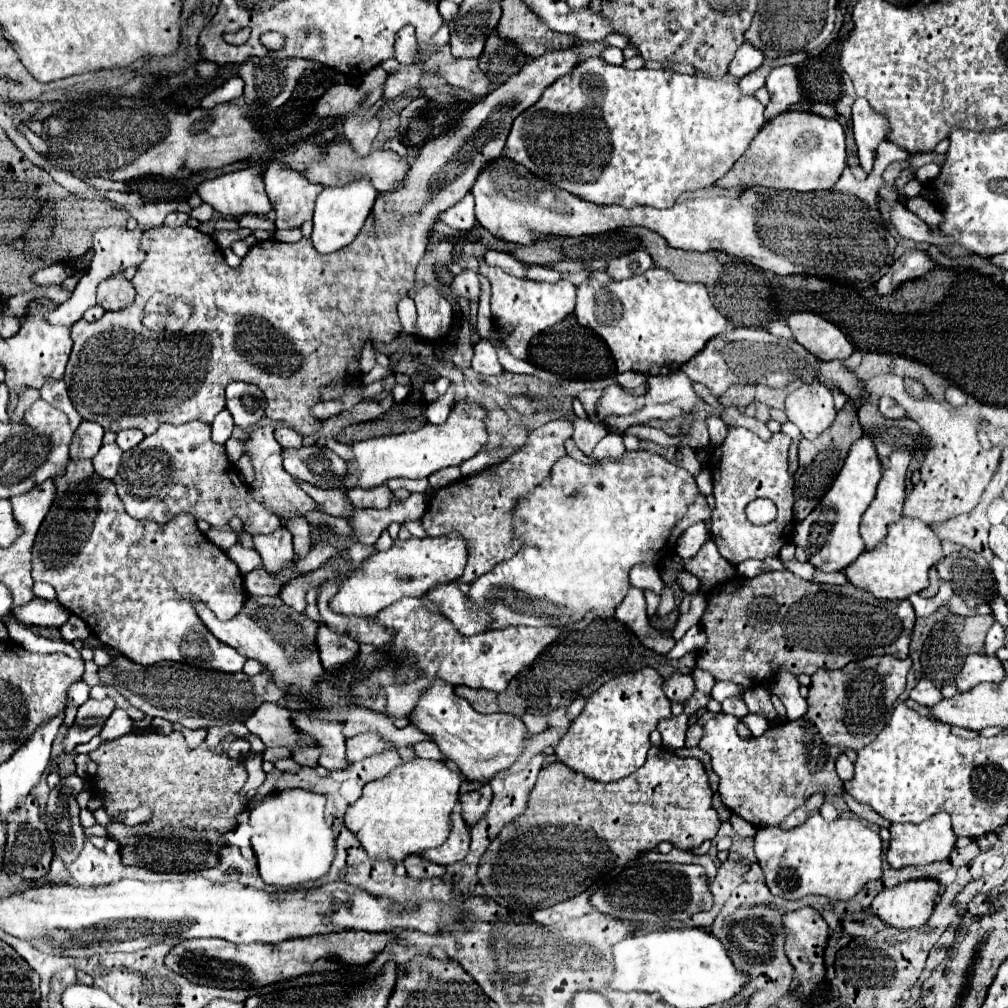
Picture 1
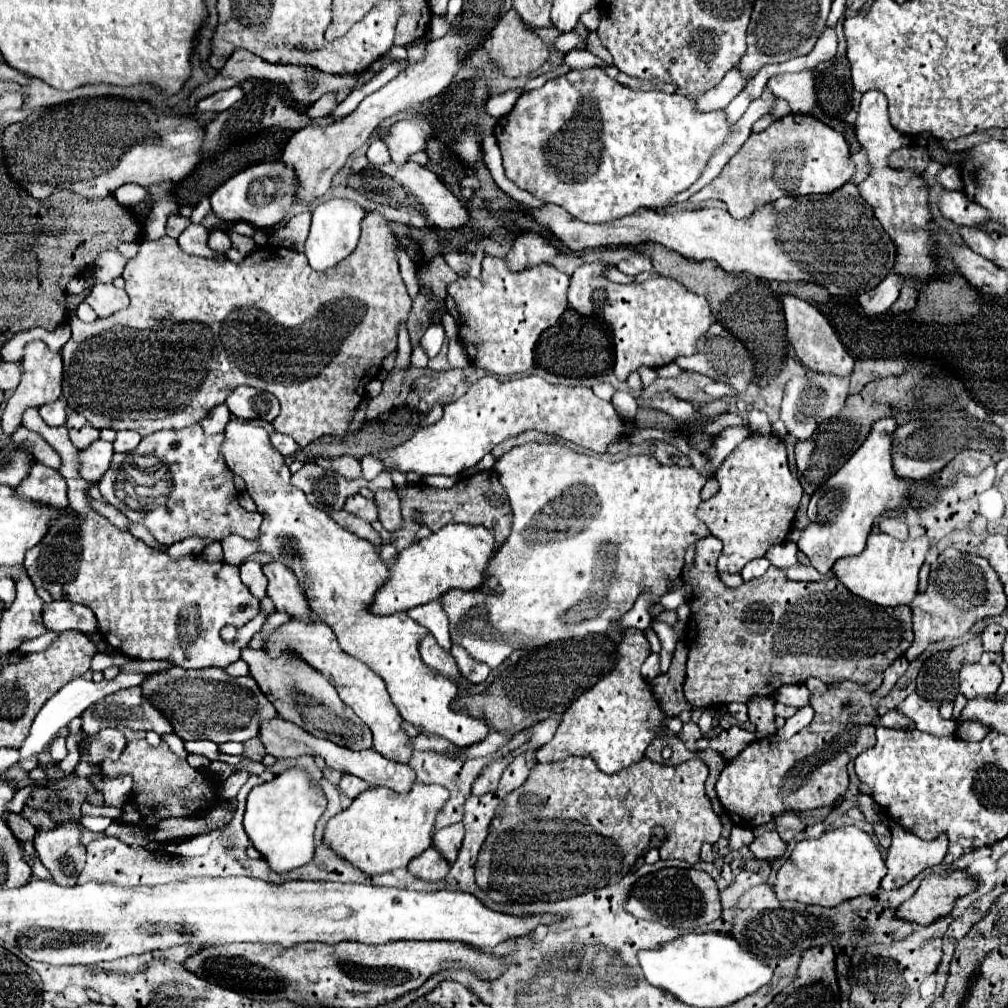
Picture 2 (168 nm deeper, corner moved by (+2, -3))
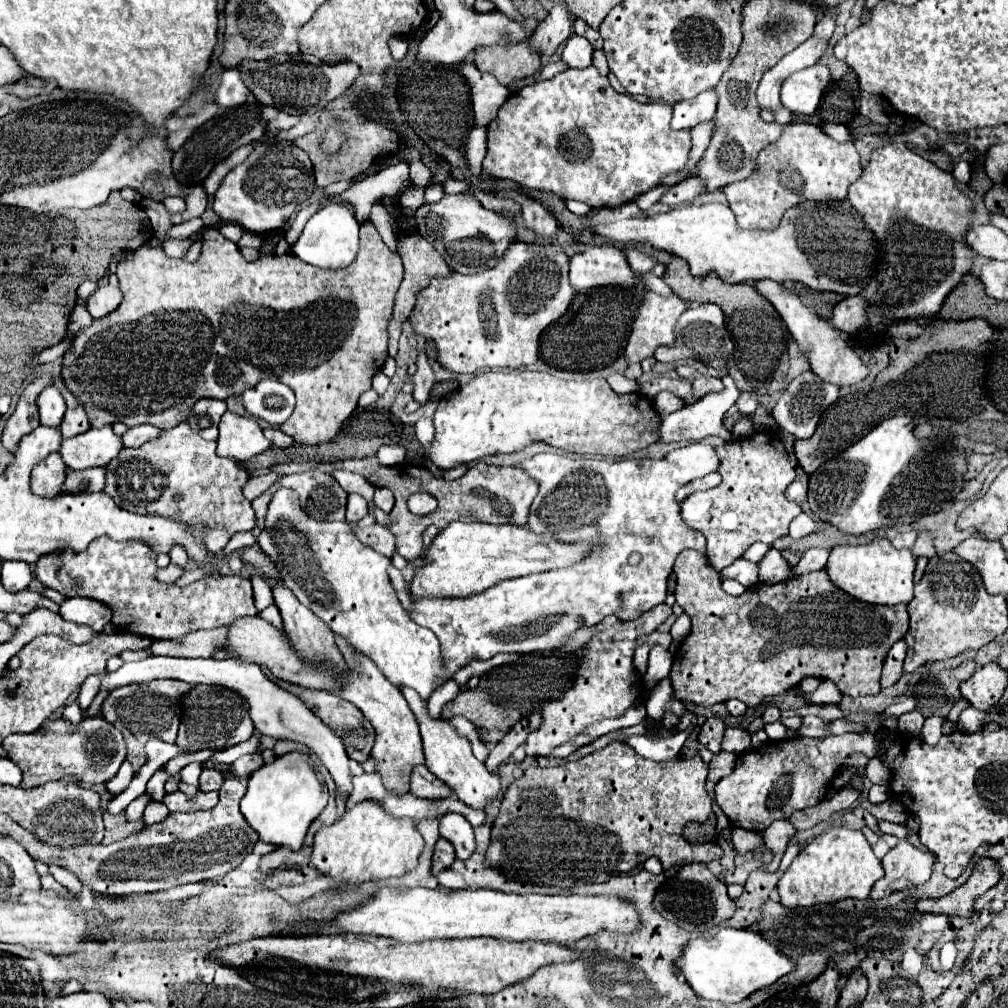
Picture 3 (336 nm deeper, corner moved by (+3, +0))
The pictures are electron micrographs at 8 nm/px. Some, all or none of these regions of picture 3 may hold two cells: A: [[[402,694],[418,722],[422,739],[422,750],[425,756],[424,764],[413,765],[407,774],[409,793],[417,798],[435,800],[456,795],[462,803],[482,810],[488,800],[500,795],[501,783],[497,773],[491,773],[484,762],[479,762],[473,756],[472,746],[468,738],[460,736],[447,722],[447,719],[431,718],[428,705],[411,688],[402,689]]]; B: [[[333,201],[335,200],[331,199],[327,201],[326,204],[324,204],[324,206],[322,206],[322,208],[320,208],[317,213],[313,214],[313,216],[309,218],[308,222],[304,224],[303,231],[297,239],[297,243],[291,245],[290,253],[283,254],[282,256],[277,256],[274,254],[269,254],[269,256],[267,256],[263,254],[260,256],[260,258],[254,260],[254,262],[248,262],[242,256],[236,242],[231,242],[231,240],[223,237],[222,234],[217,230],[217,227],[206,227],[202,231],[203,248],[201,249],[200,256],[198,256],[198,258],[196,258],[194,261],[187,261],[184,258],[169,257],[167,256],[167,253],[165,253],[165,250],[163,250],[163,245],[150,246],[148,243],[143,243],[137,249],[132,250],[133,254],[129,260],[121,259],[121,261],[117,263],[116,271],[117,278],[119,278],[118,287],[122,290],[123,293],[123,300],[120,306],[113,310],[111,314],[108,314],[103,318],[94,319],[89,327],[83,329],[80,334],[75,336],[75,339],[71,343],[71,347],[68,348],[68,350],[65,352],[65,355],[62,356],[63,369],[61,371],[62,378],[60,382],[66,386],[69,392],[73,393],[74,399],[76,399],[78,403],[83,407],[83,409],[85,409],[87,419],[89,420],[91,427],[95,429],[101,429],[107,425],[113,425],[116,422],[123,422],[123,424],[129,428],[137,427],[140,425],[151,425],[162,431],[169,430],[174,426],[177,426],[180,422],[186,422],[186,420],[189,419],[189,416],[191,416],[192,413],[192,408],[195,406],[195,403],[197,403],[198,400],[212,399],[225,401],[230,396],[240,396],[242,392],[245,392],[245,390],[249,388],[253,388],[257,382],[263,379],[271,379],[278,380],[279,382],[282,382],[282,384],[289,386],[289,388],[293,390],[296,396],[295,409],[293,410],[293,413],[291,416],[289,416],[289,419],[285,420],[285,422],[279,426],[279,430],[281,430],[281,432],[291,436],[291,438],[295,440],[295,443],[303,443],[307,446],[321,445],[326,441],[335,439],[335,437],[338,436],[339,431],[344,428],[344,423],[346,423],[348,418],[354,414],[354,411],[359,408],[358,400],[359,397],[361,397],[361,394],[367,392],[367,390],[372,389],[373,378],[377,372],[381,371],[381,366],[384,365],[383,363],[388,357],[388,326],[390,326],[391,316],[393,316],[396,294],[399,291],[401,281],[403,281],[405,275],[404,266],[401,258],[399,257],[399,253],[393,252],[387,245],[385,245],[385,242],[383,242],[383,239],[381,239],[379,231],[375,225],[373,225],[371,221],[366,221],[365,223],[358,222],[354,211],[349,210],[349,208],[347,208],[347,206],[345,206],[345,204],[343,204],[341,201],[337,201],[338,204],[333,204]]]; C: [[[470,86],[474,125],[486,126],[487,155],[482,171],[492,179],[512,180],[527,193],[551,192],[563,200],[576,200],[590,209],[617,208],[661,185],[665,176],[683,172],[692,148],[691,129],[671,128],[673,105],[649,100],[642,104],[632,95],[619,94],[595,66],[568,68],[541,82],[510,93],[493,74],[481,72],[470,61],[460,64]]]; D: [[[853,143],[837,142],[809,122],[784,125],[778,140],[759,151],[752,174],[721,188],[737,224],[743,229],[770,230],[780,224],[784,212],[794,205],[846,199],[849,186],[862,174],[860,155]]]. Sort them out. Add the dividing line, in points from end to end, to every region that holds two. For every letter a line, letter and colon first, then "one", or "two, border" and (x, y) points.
A: two, border (423, 765), (439, 779), (453, 793)
B: two, border (360, 223), (356, 254), (344, 267), (320, 267), (306, 263), (292, 252), (290, 253)
C: two, border (510, 93), (500, 106), (496, 116), (487, 126)
D: one

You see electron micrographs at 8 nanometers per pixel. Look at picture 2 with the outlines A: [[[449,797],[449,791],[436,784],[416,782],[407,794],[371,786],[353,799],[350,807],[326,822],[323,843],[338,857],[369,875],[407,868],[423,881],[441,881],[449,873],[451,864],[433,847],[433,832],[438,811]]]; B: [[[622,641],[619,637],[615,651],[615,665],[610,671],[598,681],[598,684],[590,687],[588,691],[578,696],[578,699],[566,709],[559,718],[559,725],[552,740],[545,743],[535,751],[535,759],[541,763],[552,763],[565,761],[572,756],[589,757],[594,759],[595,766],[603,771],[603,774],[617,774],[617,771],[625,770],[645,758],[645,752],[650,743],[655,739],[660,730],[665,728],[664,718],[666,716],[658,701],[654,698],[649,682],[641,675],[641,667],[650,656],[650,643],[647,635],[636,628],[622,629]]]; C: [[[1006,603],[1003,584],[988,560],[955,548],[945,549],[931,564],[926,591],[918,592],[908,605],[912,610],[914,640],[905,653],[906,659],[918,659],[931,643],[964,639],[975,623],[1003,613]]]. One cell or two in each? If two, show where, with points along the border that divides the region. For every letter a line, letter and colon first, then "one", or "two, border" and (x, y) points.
A: two, border (432, 846), (430, 845), (418, 854), (407, 867)
B: one
C: one

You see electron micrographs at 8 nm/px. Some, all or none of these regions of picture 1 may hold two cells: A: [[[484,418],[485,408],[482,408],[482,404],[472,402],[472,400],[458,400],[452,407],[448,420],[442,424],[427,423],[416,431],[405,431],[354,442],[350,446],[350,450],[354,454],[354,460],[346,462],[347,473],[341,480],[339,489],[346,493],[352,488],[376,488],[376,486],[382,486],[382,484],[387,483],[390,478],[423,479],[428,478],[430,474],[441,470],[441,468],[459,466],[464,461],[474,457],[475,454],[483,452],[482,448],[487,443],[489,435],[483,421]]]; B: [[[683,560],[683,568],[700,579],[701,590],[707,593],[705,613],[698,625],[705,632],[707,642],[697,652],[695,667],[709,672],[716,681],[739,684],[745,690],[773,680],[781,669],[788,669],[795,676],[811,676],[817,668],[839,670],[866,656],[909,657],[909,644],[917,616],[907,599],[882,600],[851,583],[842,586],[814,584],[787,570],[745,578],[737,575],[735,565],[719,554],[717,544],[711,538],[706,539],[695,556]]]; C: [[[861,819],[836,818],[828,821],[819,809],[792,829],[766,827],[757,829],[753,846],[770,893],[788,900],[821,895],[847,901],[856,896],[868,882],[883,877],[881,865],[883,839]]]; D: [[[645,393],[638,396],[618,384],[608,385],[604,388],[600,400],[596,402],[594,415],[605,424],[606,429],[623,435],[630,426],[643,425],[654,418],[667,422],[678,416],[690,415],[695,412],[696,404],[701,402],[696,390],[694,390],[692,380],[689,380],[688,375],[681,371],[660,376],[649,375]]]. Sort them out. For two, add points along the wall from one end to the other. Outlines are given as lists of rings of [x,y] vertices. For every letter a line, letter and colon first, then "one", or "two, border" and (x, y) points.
A: one
B: two, border (737, 575), (723, 583), (719, 583), (706, 592)
C: one
D: one

